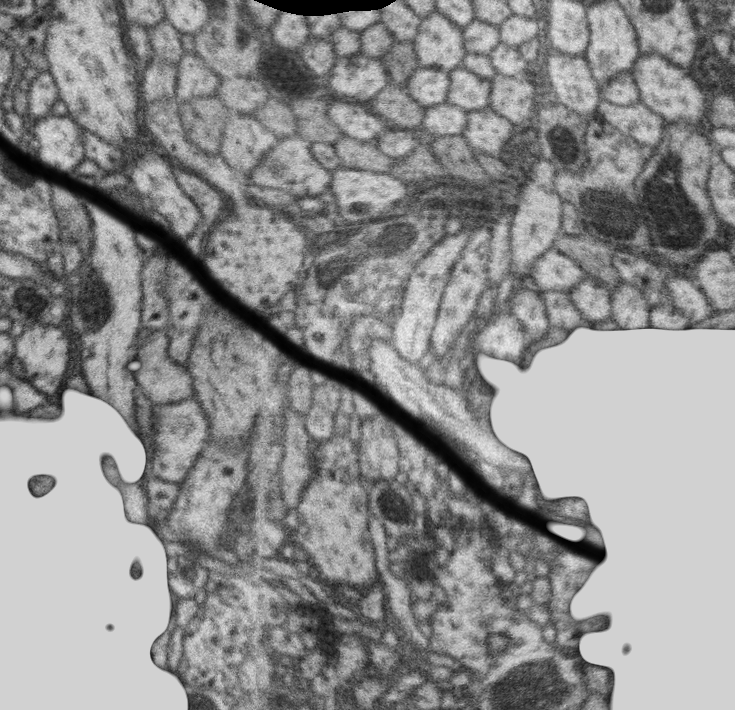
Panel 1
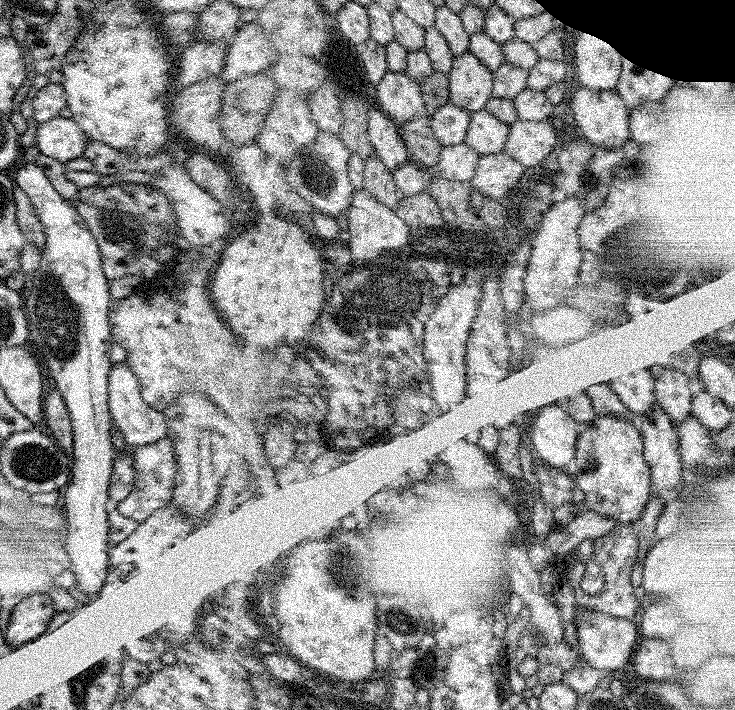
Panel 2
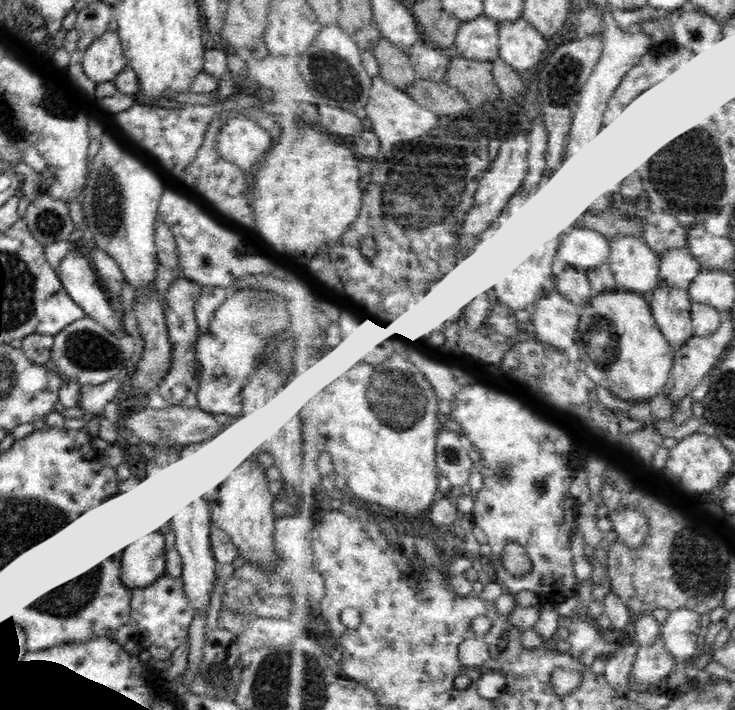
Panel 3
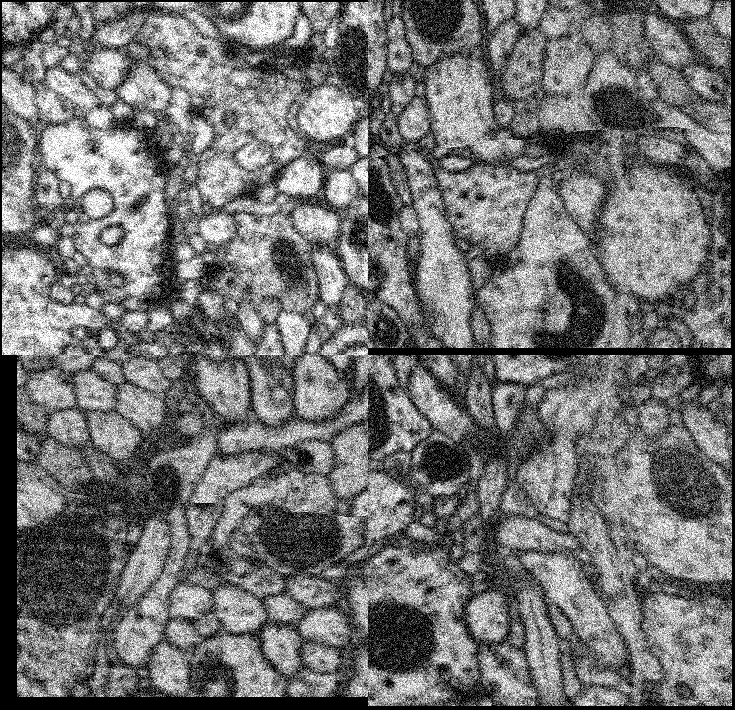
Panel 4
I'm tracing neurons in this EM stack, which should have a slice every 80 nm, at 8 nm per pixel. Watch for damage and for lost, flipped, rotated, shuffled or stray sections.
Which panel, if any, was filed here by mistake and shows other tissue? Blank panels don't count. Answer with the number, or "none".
none

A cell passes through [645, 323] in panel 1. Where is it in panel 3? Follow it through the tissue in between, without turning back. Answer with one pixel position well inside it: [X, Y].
[678, 267]

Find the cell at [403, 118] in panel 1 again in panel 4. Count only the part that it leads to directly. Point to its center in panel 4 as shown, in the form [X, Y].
[713, 46]

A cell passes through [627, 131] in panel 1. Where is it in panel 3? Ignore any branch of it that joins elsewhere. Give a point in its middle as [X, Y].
[697, 31]

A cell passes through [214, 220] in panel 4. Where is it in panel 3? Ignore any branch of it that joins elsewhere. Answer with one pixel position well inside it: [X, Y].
[633, 529]

